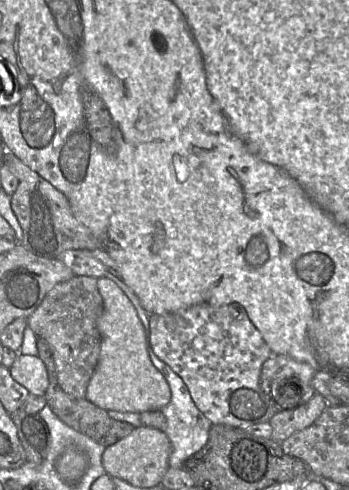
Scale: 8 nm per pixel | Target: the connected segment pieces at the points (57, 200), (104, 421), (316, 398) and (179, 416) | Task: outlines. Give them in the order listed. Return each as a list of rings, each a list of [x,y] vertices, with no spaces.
[[[6,151],[4,155],[3,164],[6,164],[19,180],[17,189],[11,195],[11,207],[22,229],[21,245],[37,256],[51,259],[57,259],[66,250],[102,248],[100,241],[93,235],[91,230],[76,219],[67,197],[62,192],[9,151]]]
[[[37,337],[37,350],[38,356],[43,361],[48,375],[48,387],[44,397],[53,413],[62,422],[105,447],[113,445],[128,436],[134,430],[134,427],[131,424],[111,418],[106,410],[96,406],[86,398],[76,399],[65,393],[58,383],[52,350],[44,338]]]
[[[315,392],[304,405],[278,411],[269,421],[272,426],[271,440],[282,443],[293,434],[311,426],[327,408],[327,400]]]
[[[114,276],[113,281],[126,294],[126,296],[135,307],[138,316],[145,328],[146,345],[151,362],[153,363],[155,368],[164,376],[167,383],[169,384],[171,391],[171,400],[166,406],[164,406],[160,410],[166,418],[166,428],[164,430],[164,433],[167,435],[172,446],[172,451],[169,456],[169,467],[182,468],[182,464],[186,459],[194,455],[196,452],[200,451],[206,445],[212,423],[197,408],[182,378],[155,355],[150,342],[150,314],[142,307],[137,295],[131,290],[129,286],[124,283],[122,278]]]

